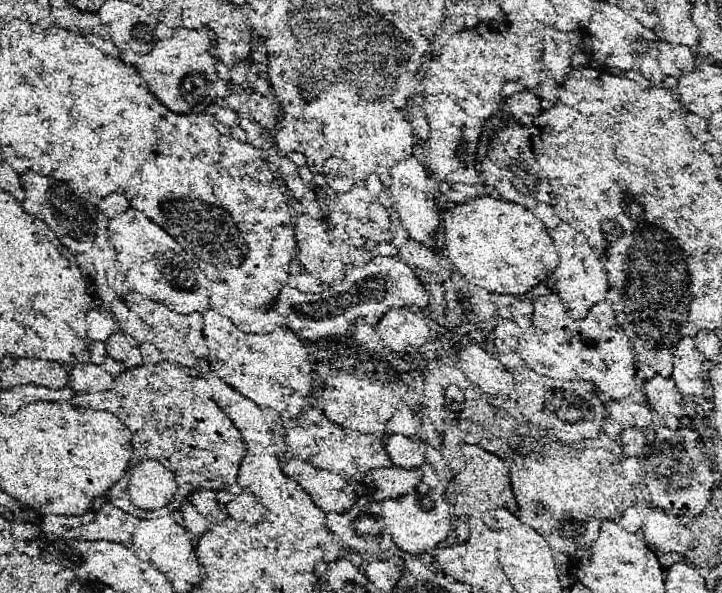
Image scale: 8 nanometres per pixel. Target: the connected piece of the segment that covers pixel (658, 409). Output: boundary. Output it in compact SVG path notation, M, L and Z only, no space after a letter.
M653 376L647 384L645 384L645 394L649 398L649 402L653 404L653 410L659 418L663 416L681 416L681 408L683 408L683 396L677 392L675 382L669 376Z

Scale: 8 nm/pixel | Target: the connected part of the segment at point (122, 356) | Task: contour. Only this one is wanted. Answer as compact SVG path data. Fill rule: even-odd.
M113 334L111 336L111 340L109 340L109 344L107 344L107 352L109 352L109 356L111 358L115 358L115 360L119 360L119 362L127 362L127 350L123 348L123 344L121 344L121 340L119 340L119 334Z

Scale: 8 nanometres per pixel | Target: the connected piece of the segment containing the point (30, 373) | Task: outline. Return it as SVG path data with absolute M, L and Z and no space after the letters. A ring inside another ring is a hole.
M23 358L13 366L1 370L1 388L13 388L17 384L39 384L45 388L61 390L69 386L69 382L71 378L65 372L63 364L57 364L57 362Z

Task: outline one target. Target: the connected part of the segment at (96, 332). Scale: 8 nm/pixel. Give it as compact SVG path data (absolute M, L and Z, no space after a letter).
M93 308L87 316L89 322L89 336L93 340L109 340L111 330L117 326L117 320L113 316L111 310L103 310L103 308Z

